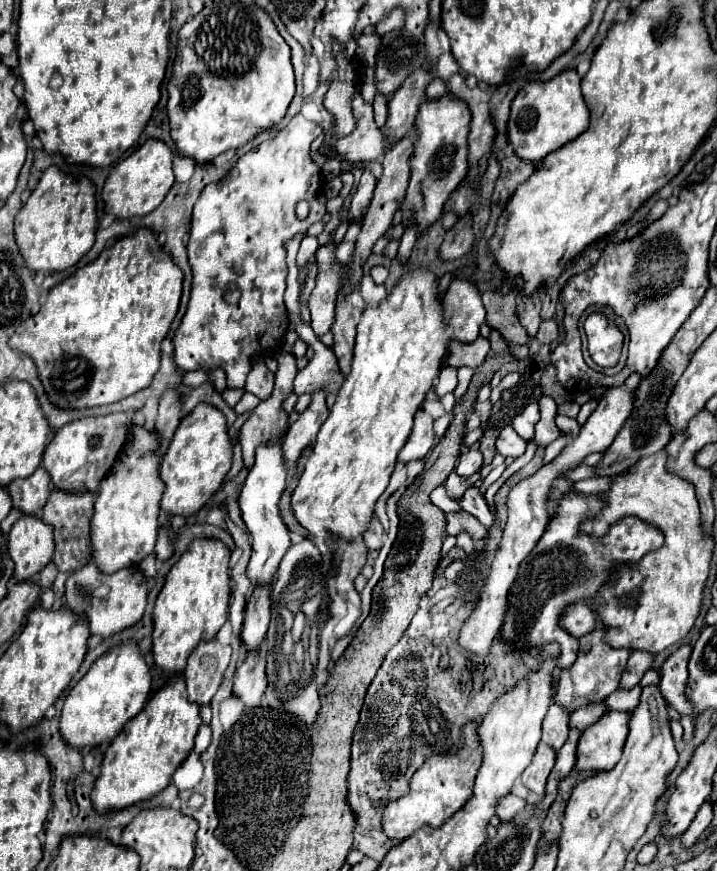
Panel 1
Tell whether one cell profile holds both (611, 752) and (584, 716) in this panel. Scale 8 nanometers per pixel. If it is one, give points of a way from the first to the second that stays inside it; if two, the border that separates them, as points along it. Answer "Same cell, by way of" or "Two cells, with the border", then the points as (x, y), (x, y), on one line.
Two cells, with the border (582, 732), (587, 727), (594, 725), (605, 713), (608, 713), (608, 710)

